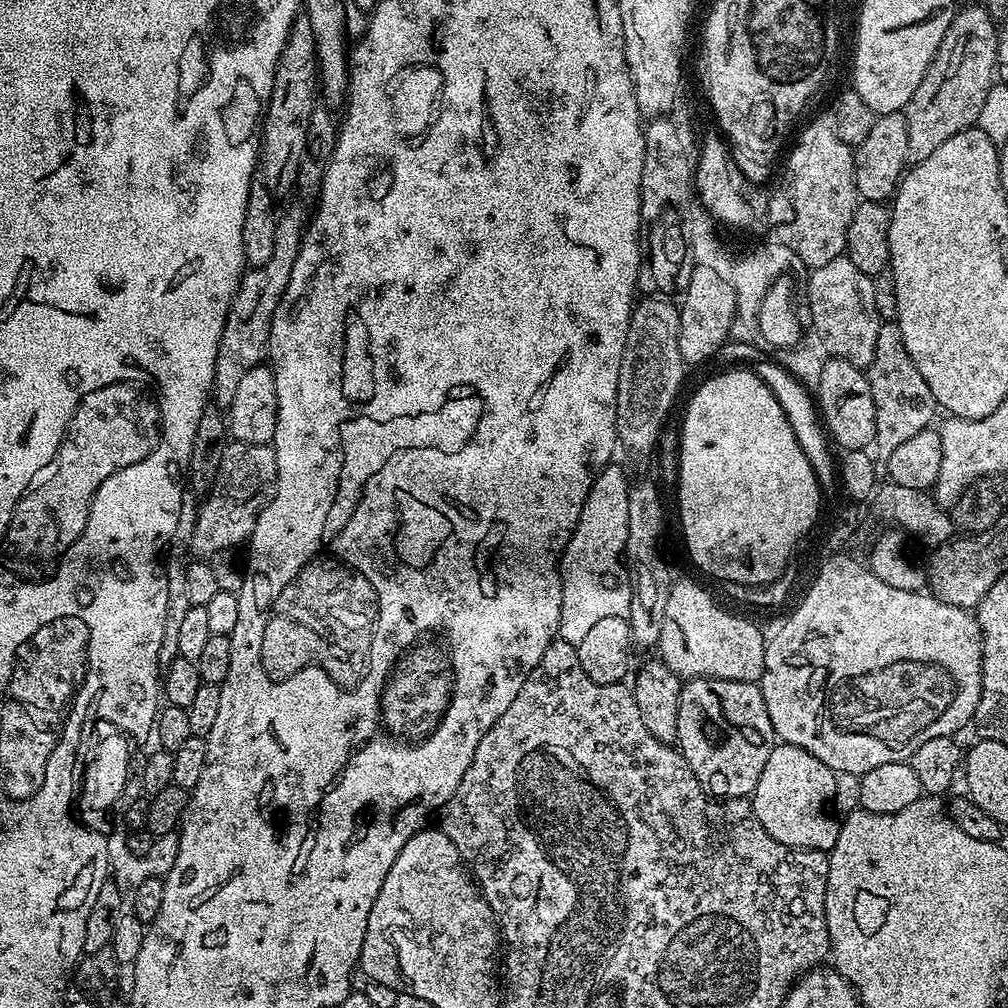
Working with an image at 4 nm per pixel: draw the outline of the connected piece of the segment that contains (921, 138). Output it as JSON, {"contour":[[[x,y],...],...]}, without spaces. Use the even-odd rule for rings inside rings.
{"contour":[[[976,2],[953,15],[942,46],[938,46],[922,82],[918,82],[918,90],[914,90],[914,98],[910,98],[903,110],[909,161],[930,158],[946,138],[954,138],[954,134],[964,132],[979,121],[998,68],[997,43],[997,23],[983,3]]]}

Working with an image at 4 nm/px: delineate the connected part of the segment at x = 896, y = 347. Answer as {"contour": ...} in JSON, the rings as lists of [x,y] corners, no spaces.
{"contour":[[[883,321],[878,330],[877,345],[874,346],[874,359],[867,368],[871,398],[875,410],[874,456],[878,463],[875,472],[878,476],[885,473],[887,460],[895,447],[918,434],[919,430],[929,427],[934,421],[934,412],[938,410],[936,399],[930,386],[919,373],[913,359],[902,342],[902,330],[895,321]]]}

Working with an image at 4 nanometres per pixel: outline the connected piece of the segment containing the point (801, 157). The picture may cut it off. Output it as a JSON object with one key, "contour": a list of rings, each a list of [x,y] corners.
{"contour":[[[825,110],[816,116],[800,132],[792,153],[788,156],[788,172],[792,175],[792,204],[790,211],[794,220],[779,229],[779,243],[790,246],[800,259],[805,269],[811,270],[818,266],[826,266],[826,262],[834,262],[845,255],[848,246],[848,227],[858,203],[856,183],[854,182],[854,148],[838,138],[838,130],[834,126],[831,111]]]}

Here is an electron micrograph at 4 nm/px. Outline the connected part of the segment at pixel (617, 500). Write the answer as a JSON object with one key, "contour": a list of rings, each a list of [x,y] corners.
{"contour":[[[612,462],[594,478],[594,486],[586,494],[582,514],[560,557],[560,578],[564,581],[558,633],[561,640],[577,644],[597,622],[630,614],[632,578],[622,559],[630,526],[629,487],[627,474]]]}

